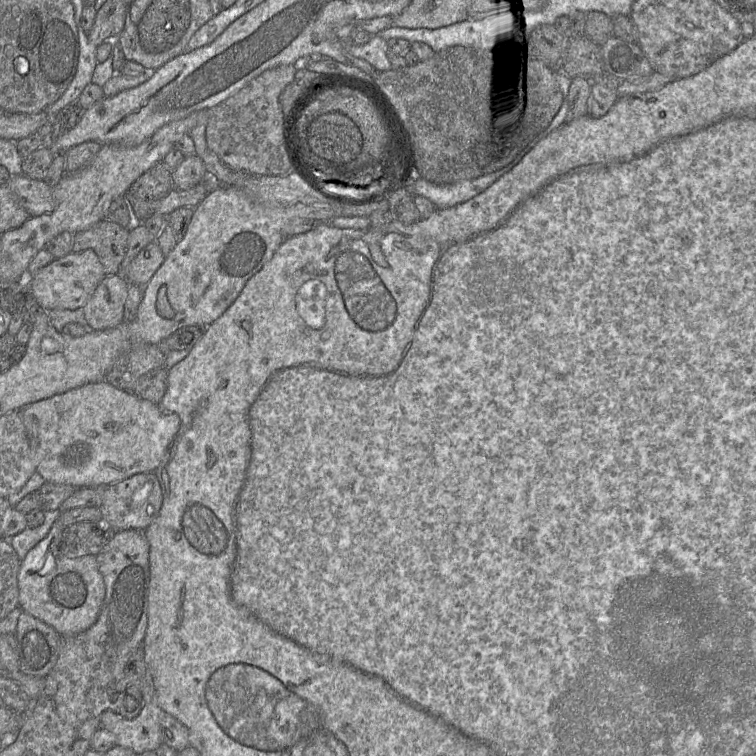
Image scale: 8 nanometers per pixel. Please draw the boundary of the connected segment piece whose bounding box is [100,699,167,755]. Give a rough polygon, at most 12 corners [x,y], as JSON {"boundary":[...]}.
{"boundary":[[156,699],[136,717],[104,711],[100,727],[140,755],[163,743]]}

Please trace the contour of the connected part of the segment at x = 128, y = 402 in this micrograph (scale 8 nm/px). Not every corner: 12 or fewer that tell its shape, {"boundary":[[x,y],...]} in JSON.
{"boundary":[[106,381],[18,412],[46,482],[166,461],[177,414]]}

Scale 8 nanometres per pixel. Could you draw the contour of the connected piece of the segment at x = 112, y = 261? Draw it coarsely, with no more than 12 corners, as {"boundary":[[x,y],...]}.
{"boundary":[[108,219],[74,234],[73,252],[93,250],[117,275],[129,228]]}

